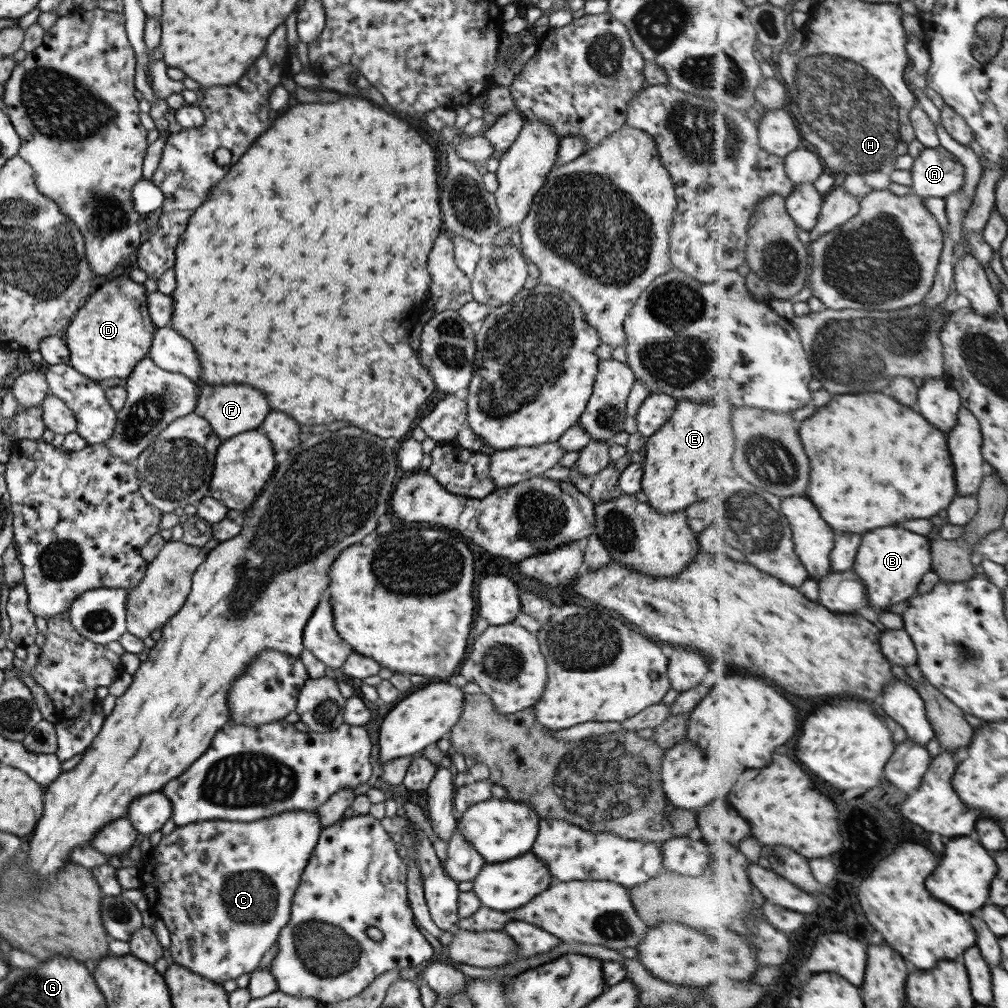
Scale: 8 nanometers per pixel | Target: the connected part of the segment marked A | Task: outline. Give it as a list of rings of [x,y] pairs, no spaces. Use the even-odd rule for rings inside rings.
[[[944,146],[926,148],[913,167],[913,193],[924,198],[952,196],[966,186],[964,162]]]

